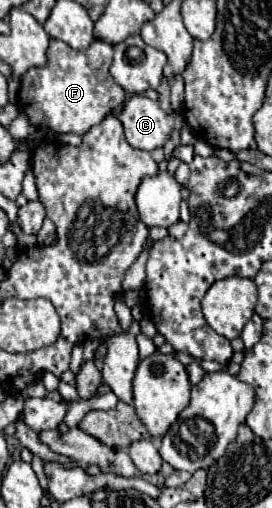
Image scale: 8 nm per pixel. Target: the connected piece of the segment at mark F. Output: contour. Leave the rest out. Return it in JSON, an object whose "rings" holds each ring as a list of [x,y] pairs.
{"rings":[[[51,40],[47,50],[47,64],[23,74],[21,90],[17,94],[19,110],[25,110],[35,126],[47,126],[59,134],[75,132],[85,134],[91,126],[99,124],[107,112],[123,104],[125,92],[113,82],[109,68],[113,62],[113,46],[93,40],[87,50],[73,50],[61,40]]]}

